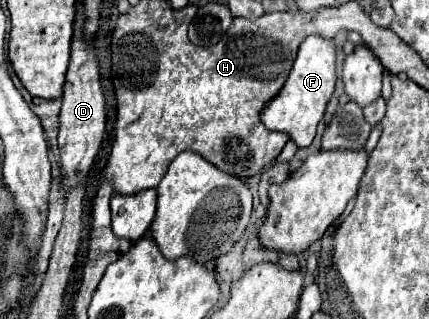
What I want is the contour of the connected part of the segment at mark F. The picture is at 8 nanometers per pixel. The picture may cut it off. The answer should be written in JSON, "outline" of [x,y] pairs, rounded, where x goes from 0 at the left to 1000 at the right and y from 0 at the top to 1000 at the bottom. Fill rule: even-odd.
{"outline":[[[723,110],[699,135],[685,210],[657,273],[657,285],[615,335],[606,373],[634,411],[667,411],[695,461],[723,461],[737,429],[737,398],[755,367],[760,329],[783,266],[783,135],[779,122],[751,122]]]}

